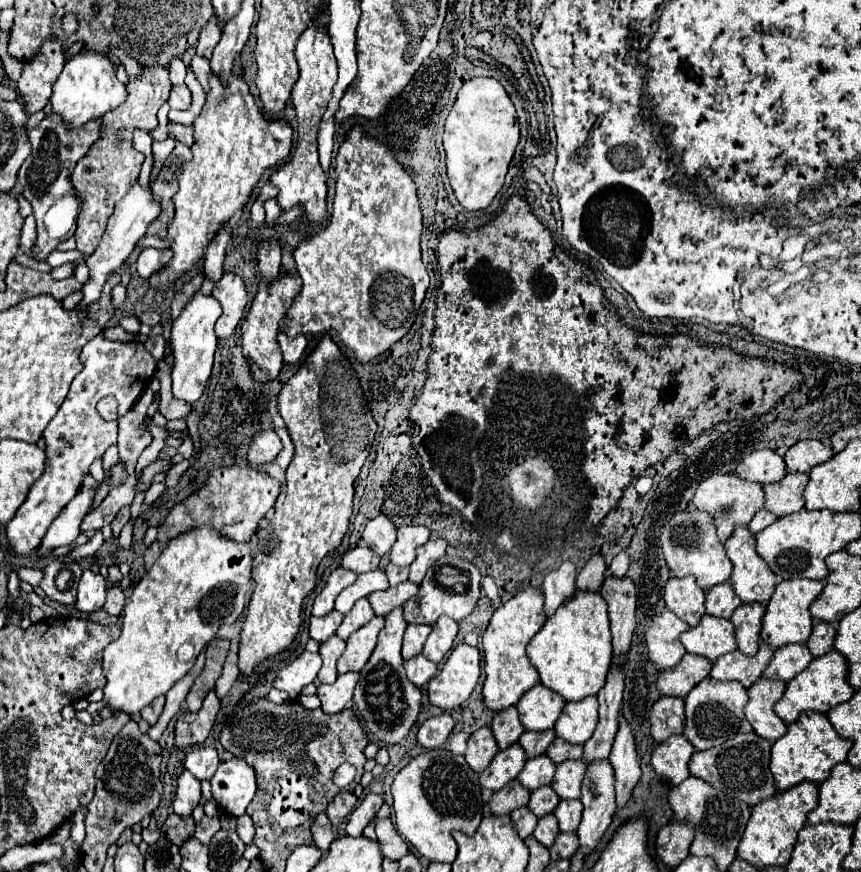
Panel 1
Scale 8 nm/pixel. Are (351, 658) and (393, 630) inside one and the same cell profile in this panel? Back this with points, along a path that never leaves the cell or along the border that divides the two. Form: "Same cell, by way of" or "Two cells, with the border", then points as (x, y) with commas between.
Two cells, with the border (360, 673), (369, 661), (375, 646), (377, 646), (378, 635), (385, 625), (384, 617)

